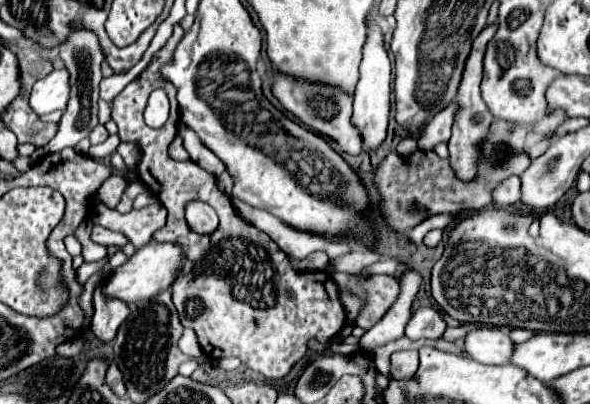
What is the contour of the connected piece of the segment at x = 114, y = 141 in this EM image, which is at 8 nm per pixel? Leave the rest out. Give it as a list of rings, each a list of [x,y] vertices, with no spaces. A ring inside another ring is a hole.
[[[110,136],[106,142],[102,142],[102,144],[98,144],[98,146],[92,146],[92,148],[90,148],[90,156],[96,158],[96,160],[102,160],[102,158],[114,154],[114,150],[116,150],[118,144],[120,144],[120,138],[118,138],[118,136]]]

